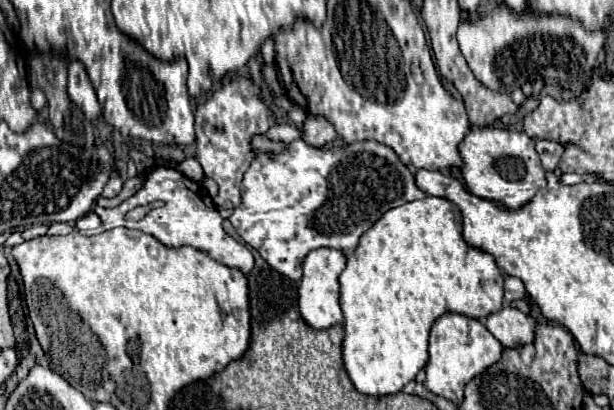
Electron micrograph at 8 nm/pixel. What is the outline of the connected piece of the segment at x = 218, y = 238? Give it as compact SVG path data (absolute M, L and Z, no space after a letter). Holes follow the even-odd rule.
M155 167L147 173L145 177L145 185L141 191L137 191L131 199L127 199L125 203L121 203L119 207L113 207L113 209L103 209L103 207L97 207L93 205L91 207L93 213L99 215L101 223L103 223L103 229L115 229L115 227L127 227L127 229L139 229L143 233L149 233L153 235L155 239L159 239L165 247L171 247L171 249L177 249L177 247L193 247L193 249L199 249L203 253L207 253L211 259L231 267L231 269L239 269L241 273L249 273L253 269L253 255L251 255L251 249L239 241L235 241L233 237L229 237L225 231L223 231L223 219L221 215L217 213L209 193L203 189L203 185L199 185L197 181L185 177L183 173L179 173L177 169L173 167ZM149 201L165 201L163 207L159 209L153 209L149 211L141 221L127 221L125 215L139 207L139 205L147 205Z

